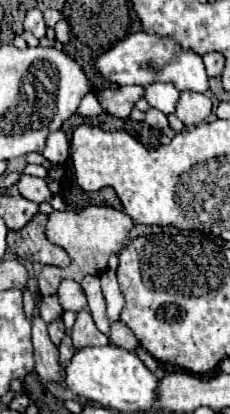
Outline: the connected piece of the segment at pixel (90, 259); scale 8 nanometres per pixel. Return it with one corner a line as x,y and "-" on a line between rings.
86,207
78,213
74,211
54,211
48,215
46,221
46,237
50,243
60,245
70,255
70,267
48,267
48,271
42,271
38,277
38,289
40,295
54,295
62,279
74,279
82,281
86,275
98,275
106,269
108,257
112,253
120,253
124,239
128,231
134,227
132,219
124,211
116,211
112,207

